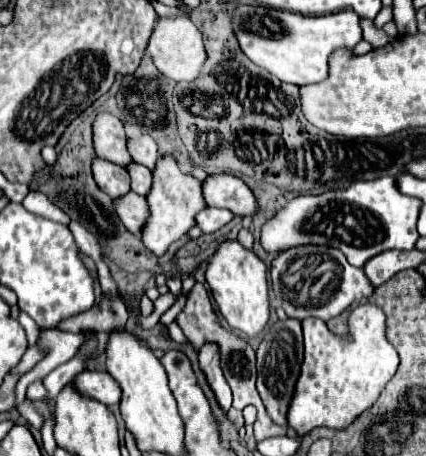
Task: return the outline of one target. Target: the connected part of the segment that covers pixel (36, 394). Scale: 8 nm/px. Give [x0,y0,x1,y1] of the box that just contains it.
[27,380,47,400]

